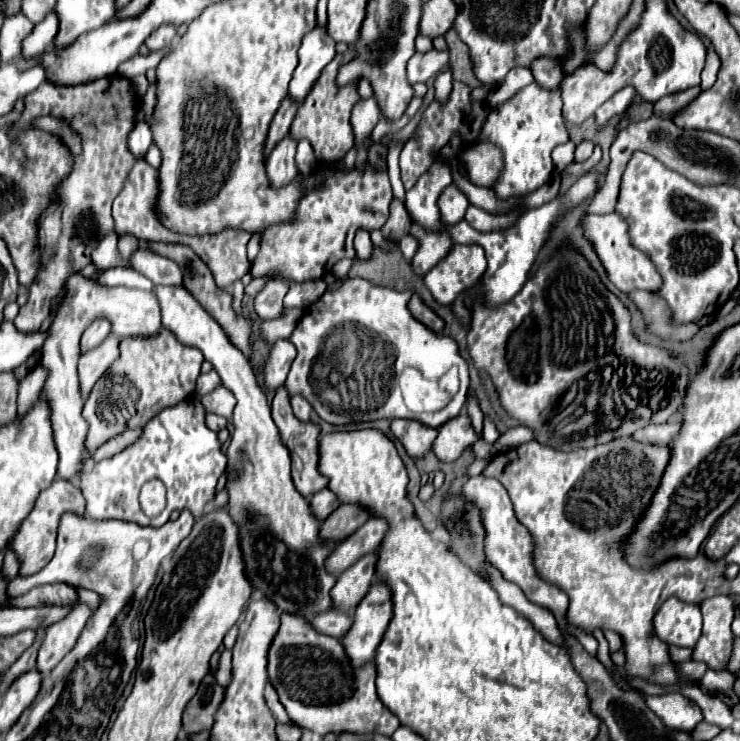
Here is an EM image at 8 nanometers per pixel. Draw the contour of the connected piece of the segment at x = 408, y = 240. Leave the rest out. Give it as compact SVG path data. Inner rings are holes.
M406 235L406 237L400 239L400 251L402 251L402 255L404 255L408 261L410 261L410 257L414 257L416 249L418 249L418 241L414 241L414 237Z

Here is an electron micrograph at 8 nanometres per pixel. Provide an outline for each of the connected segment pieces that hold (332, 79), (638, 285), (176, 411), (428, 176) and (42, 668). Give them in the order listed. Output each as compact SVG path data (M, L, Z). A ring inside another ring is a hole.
M346 51L346 53L336 55L334 61L324 67L324 71L320 73L320 77L314 83L314 87L310 89L310 93L306 95L306 99L304 99L302 107L298 109L298 115L296 115L296 119L290 127L292 137L308 139L312 143L312 149L314 149L318 161L338 161L354 145L354 131L352 131L352 125L350 125L350 113L352 113L352 107L360 101L358 79L350 81L344 87L336 85L338 69L342 65L350 63L354 57L356 57L354 51Z
M608 213L608 215L588 215L584 219L584 229L586 229L586 237L594 243L594 249L602 261L602 265L608 271L610 281L624 293L630 293L634 289L646 289L646 291L658 291L662 287L662 277L656 271L654 263L650 261L650 257L636 249L630 241L628 235L628 223L624 221L624 217L620 213Z
M184 401L182 405L166 407L150 423L146 423L140 439L134 445L130 445L128 449L124 449L122 453L118 453L110 459L96 463L90 471L88 471L88 467L82 471L80 489L82 489L84 499L86 499L86 517L98 519L98 521L102 521L102 519L122 519L122 521L138 523L142 527L162 527L168 521L172 511L188 509L198 519L204 513L206 505L214 501L216 485L218 485L218 479L220 479L224 469L226 469L226 455L220 451L220 443L218 443L216 433L210 431L204 423L202 405L198 401ZM148 479L160 479L166 487L166 509L154 519L146 517L142 513L142 509L138 507L140 487Z
M436 161L418 181L416 185L406 191L406 209L410 213L410 219L422 227L428 229L440 229L438 223L438 193L446 189L452 183L452 171L446 163Z
M78 603L70 613L70 617L46 629L46 635L38 649L38 661L36 661L36 669L42 675L52 671L72 651L88 617L90 617L90 607L84 603Z

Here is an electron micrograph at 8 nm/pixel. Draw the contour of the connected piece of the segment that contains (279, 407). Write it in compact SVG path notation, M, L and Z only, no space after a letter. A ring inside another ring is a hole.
M284 385L278 387L278 391L276 391L274 399L272 399L272 419L274 419L274 423L276 423L278 431L280 431L282 443L290 451L290 457L292 457L292 479L294 479L296 489L304 497L312 497L314 493L322 491L328 485L328 477L324 477L318 471L318 437L320 437L320 427L316 423L298 421L294 417L292 407L290 407L290 395L288 395L288 389Z

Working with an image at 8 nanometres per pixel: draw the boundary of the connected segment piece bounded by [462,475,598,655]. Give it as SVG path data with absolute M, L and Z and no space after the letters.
M482 475L480 477L472 477L462 487L462 495L470 497L478 505L478 509L482 509L482 521L484 521L484 529L486 529L486 557L488 557L488 561L502 573L502 577L506 581L516 583L532 603L542 605L548 611L552 611L554 617L556 617L558 629L562 633L572 635L584 647L586 653L596 655L598 641L590 633L586 633L586 631L582 631L582 629L578 629L578 627L574 627L574 625L570 625L566 621L566 611L568 611L566 593L562 589L558 589L556 585L552 585L552 583L544 581L542 577L538 577L538 571L536 571L534 559L532 559L532 555L534 555L534 539L532 539L530 531L516 519L516 515L512 511L510 497L508 497L506 489L502 487L502 483L496 481L496 479L490 479L490 477L482 477Z

